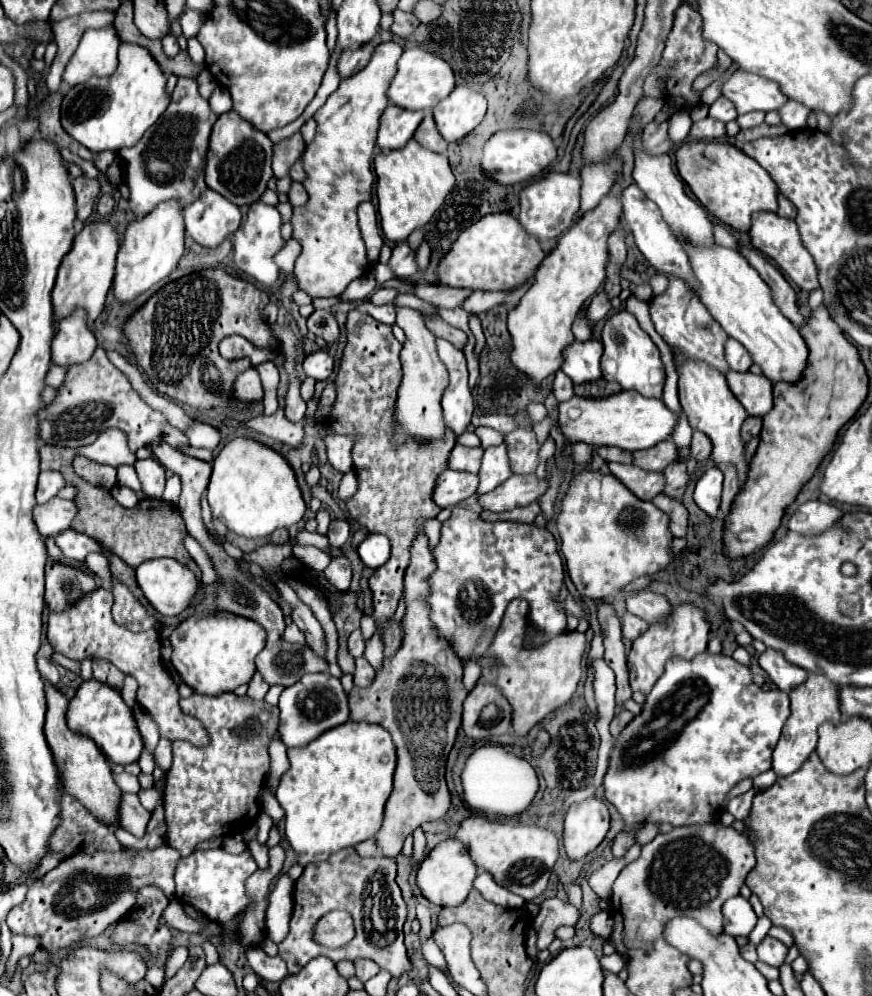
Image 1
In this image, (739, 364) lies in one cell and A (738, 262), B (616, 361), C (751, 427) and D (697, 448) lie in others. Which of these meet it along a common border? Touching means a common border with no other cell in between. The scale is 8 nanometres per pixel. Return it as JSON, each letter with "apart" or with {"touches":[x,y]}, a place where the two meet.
{"A":{"touches":[743,346]},"B":"apart","C":"apart","D":"apart"}

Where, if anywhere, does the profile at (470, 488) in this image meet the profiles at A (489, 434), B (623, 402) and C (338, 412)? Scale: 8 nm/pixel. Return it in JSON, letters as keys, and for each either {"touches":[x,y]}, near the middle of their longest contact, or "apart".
{"A":"apart","B":"apart","C":{"touches":[433,489]}}

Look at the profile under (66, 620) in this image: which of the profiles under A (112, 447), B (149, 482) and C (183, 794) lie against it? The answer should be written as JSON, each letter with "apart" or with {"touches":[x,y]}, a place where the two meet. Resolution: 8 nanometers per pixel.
{"A":"apart","B":"apart","C":{"touches":[203,726]}}

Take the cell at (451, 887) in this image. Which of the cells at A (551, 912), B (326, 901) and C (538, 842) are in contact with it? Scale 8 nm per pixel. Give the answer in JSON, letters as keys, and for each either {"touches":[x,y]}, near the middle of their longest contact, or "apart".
{"A":"apart","B":"apart","C":{"touches":[467,851]}}

